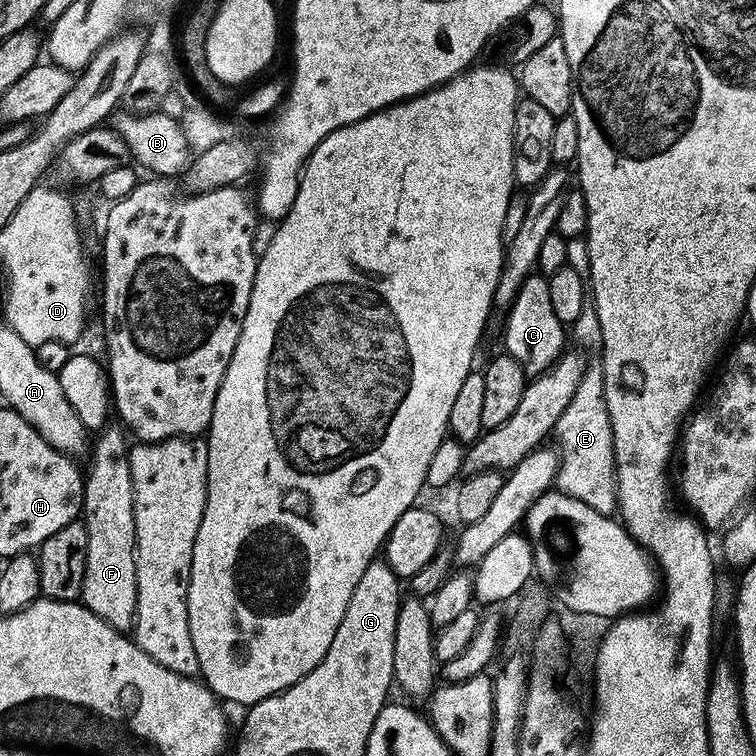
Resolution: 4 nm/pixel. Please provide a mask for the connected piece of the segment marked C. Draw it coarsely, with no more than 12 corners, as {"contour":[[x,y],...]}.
{"contour":[[543,275],[507,309],[507,355],[547,373],[565,355],[566,328]]}

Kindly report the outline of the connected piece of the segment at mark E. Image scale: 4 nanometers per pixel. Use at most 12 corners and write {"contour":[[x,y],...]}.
{"contour":[[601,359],[583,365],[552,432],[555,489],[617,509]]}

